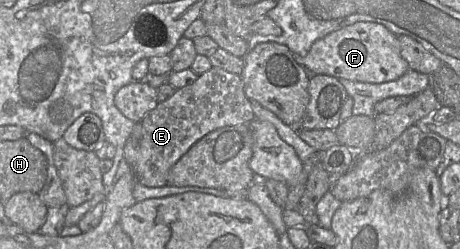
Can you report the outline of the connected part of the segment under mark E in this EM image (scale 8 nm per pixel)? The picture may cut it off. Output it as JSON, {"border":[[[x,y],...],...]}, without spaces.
{"border":[[[212,67],[192,84],[176,89],[172,96],[150,110],[139,124],[135,123],[132,135],[123,148],[124,159],[136,183],[146,187],[162,187],[167,185],[172,166],[206,134],[225,126],[249,125],[254,118],[241,76]]]}

